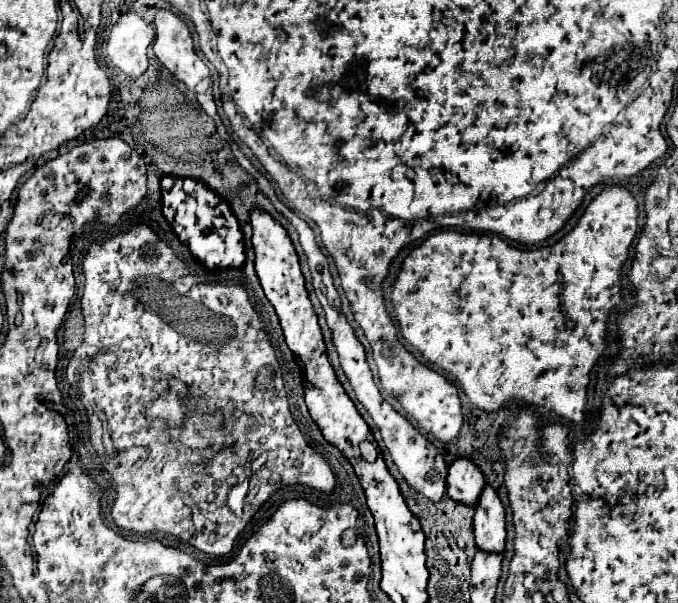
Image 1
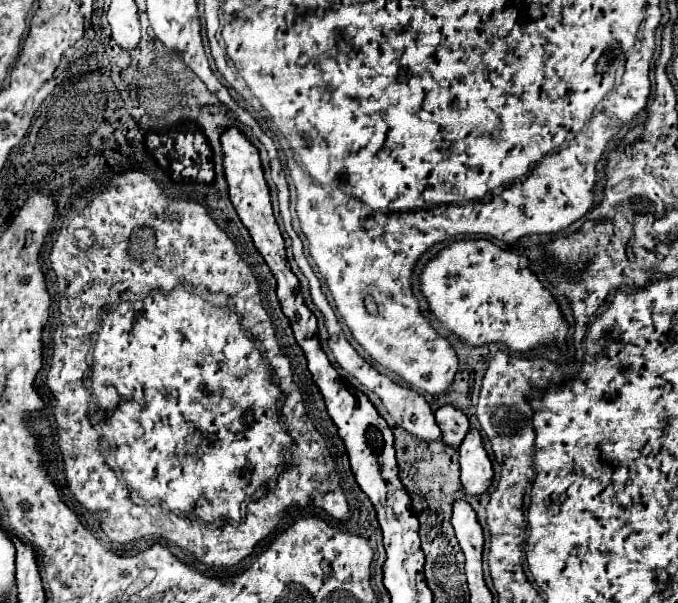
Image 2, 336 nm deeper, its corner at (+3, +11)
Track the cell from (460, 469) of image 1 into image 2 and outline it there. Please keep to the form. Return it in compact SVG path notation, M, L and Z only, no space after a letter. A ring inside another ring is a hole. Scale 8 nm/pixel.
M441 406L435 410L435 420L441 428L441 434L443 434L443 440L445 444L457 448L461 444L461 440L465 438L465 432L469 432L469 420L467 416L455 408L455 406Z

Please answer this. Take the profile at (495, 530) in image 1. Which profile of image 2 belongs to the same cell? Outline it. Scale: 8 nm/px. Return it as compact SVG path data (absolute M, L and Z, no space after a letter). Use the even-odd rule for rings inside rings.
M471 428L459 446L459 466L463 490L471 496L483 494L493 480L493 466L483 448L481 434Z

